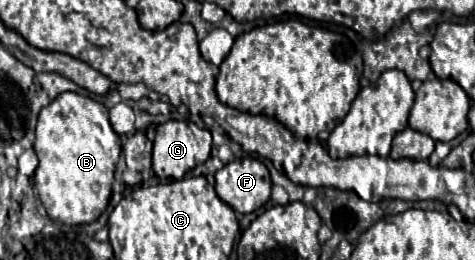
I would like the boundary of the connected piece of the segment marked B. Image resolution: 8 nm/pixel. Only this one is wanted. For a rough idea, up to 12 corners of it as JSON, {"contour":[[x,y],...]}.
{"contour":[[64,92],[38,116],[34,188],[90,224],[127,168],[104,104]]}

